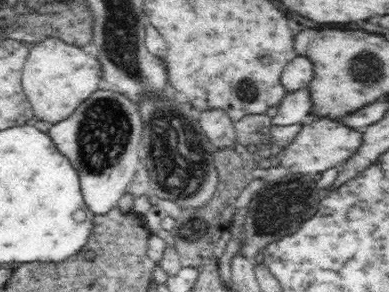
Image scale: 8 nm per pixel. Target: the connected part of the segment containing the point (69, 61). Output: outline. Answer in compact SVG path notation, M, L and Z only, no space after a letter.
M57 38L42 41L29 51L23 77L25 91L35 109L35 115L45 121L53 121L49 125L71 115L84 99L98 90L99 80L100 67L93 51L90 48L67 45Z

